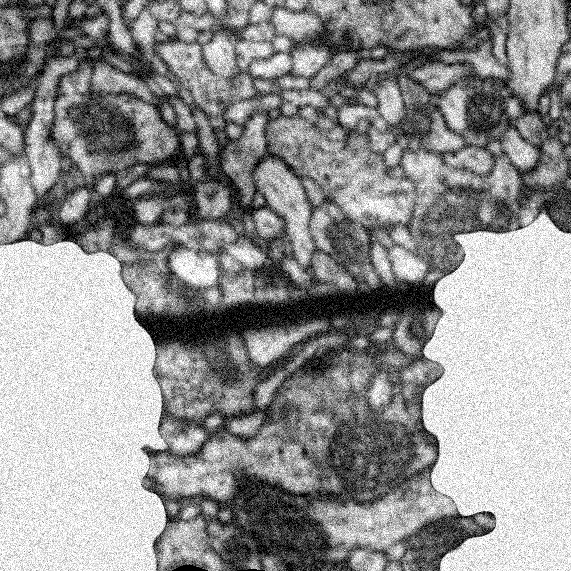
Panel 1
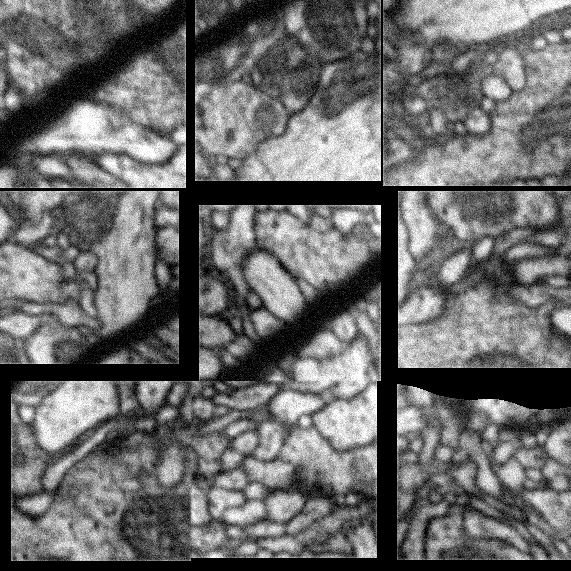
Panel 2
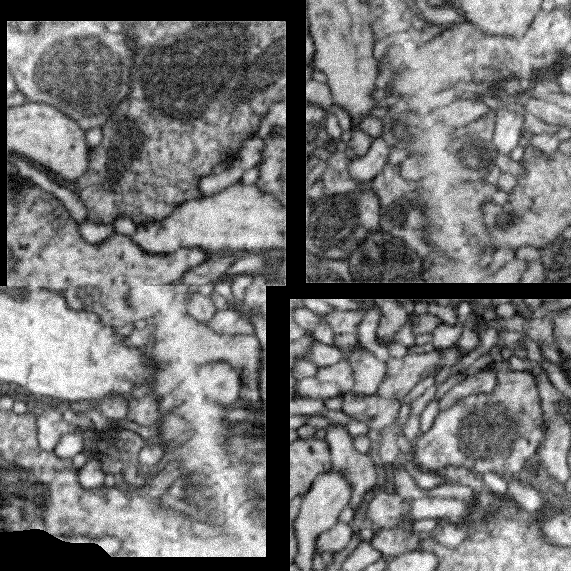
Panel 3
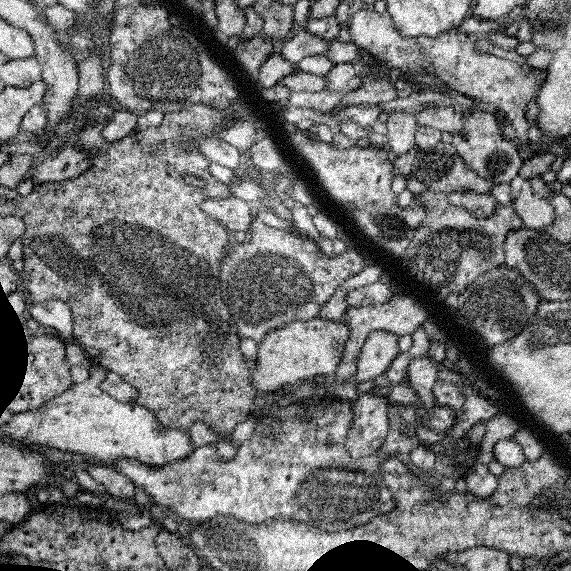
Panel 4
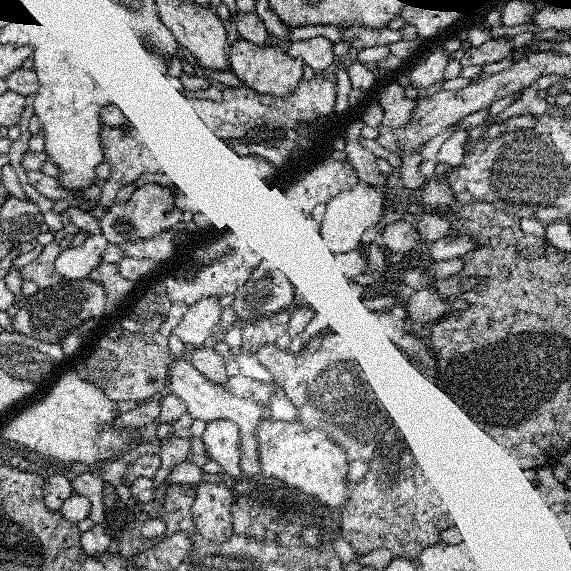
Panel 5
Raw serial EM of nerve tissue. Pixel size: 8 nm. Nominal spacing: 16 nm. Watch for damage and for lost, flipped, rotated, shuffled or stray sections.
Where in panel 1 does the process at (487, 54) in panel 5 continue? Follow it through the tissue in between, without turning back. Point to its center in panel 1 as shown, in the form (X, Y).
(170, 11)

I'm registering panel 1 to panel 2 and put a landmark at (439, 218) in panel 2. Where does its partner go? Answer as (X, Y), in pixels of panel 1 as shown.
(63, 153)

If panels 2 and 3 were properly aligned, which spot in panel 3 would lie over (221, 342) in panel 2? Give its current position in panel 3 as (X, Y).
(384, 550)

